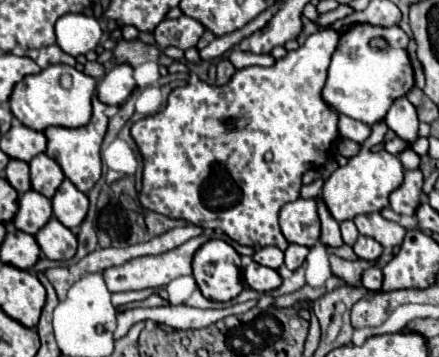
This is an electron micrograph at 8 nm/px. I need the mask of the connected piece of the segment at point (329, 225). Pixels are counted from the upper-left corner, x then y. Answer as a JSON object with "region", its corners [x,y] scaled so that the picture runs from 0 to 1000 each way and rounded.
{"region":[[[729,555],[724,560],[724,599],[729,599],[729,622],[733,622],[733,661],[729,661],[729,678],[738,689],[756,689],[756,695],[770,695],[784,683],[784,672],[774,667],[774,633],[770,622],[756,611],[756,599],[747,594],[747,583],[733,571]]]}

